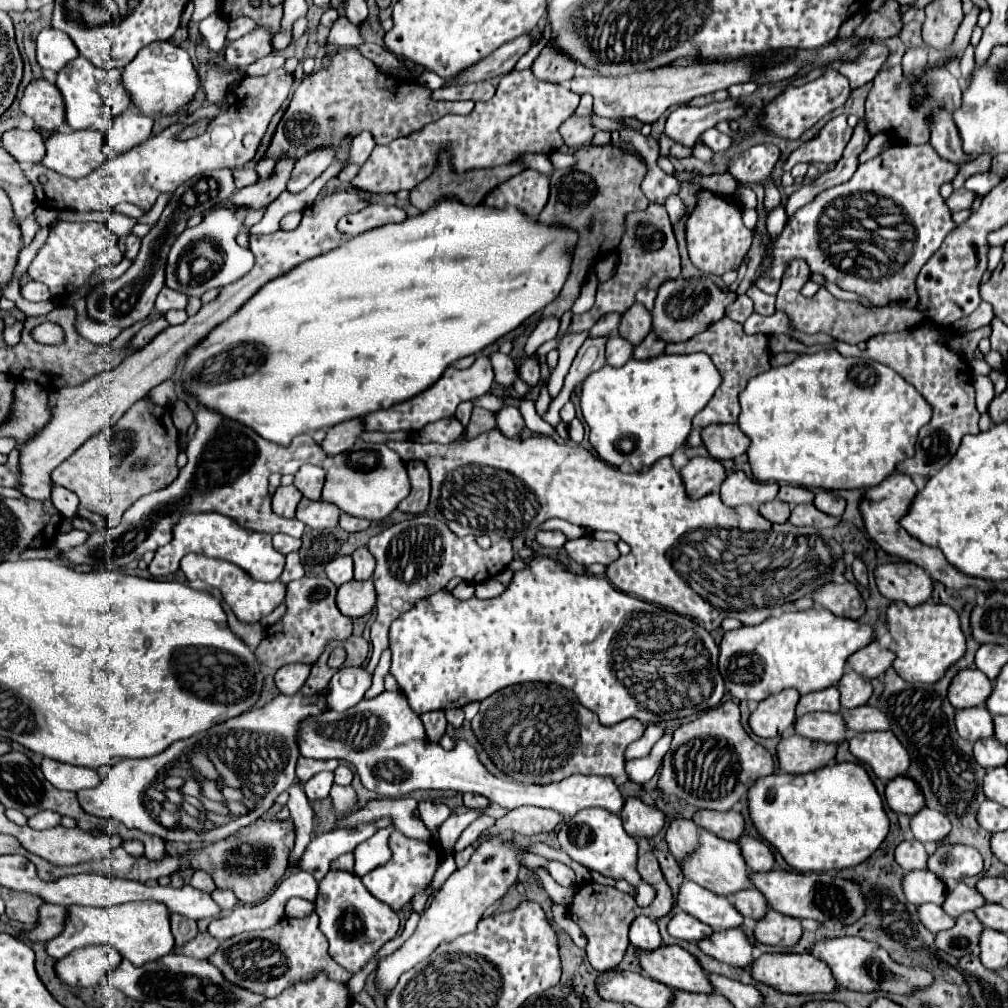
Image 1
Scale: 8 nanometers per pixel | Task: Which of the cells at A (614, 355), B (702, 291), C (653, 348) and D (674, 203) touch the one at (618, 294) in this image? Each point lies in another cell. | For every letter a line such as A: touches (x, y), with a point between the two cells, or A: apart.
A: apart
B: touches (668, 279)
C: apart
D: touches (668, 214)

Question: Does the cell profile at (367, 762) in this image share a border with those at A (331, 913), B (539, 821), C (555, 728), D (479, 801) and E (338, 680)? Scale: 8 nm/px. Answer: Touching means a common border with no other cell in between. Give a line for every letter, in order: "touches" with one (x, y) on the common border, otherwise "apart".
A: apart
B: touches (541, 807)
C: touches (564, 778)
D: touches (478, 794)
E: touches (346, 709)

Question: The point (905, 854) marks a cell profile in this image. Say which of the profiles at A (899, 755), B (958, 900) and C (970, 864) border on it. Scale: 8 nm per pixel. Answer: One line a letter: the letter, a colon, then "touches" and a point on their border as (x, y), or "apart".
A: apart
B: apart
C: touches (927, 859)

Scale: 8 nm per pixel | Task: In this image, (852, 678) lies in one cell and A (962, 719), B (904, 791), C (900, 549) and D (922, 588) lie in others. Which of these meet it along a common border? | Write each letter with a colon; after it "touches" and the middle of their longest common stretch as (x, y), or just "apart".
A: apart
B: apart
C: apart
D: apart

